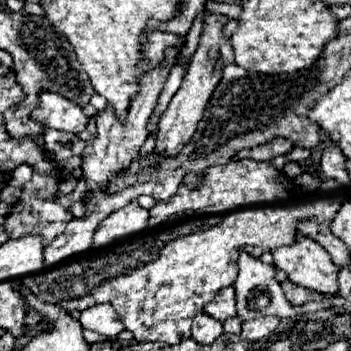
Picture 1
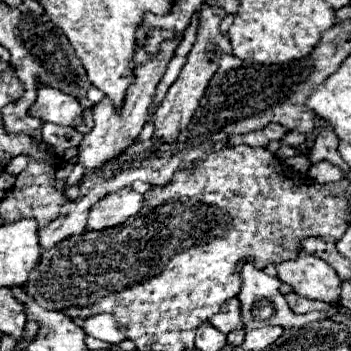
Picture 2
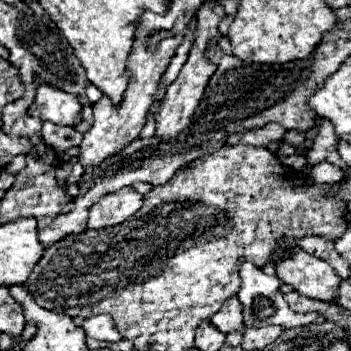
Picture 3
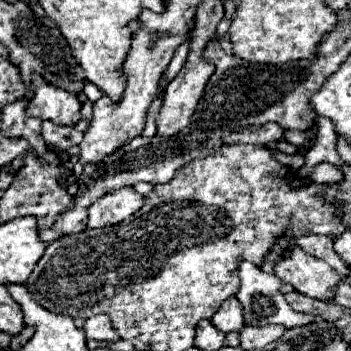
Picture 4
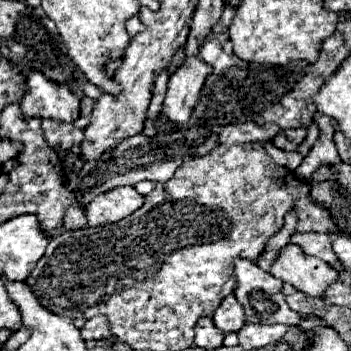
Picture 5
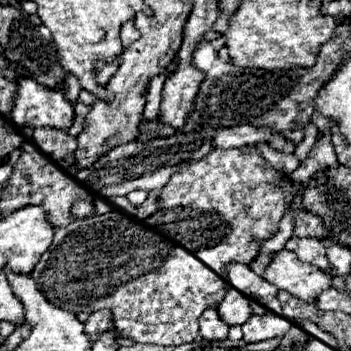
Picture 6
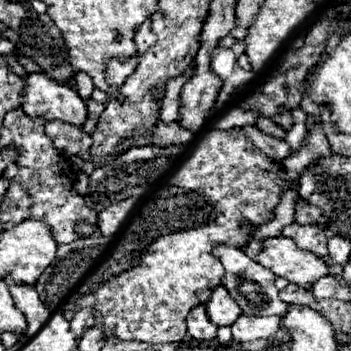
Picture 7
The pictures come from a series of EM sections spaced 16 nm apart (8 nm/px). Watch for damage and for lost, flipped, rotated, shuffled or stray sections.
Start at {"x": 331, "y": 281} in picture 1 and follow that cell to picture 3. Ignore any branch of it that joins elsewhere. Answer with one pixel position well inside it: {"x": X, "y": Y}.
{"x": 313, "y": 278}

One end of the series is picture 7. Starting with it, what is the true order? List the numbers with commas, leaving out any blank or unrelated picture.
7, 6, 5, 4, 3, 2, 1

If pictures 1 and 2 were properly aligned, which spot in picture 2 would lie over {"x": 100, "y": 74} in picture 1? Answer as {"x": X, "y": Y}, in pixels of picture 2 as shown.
{"x": 98, "y": 69}

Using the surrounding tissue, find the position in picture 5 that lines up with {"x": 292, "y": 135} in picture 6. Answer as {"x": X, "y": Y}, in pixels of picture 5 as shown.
{"x": 294, "y": 132}

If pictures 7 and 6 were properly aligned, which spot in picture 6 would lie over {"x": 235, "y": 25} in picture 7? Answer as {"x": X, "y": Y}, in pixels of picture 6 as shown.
{"x": 216, "y": 19}

